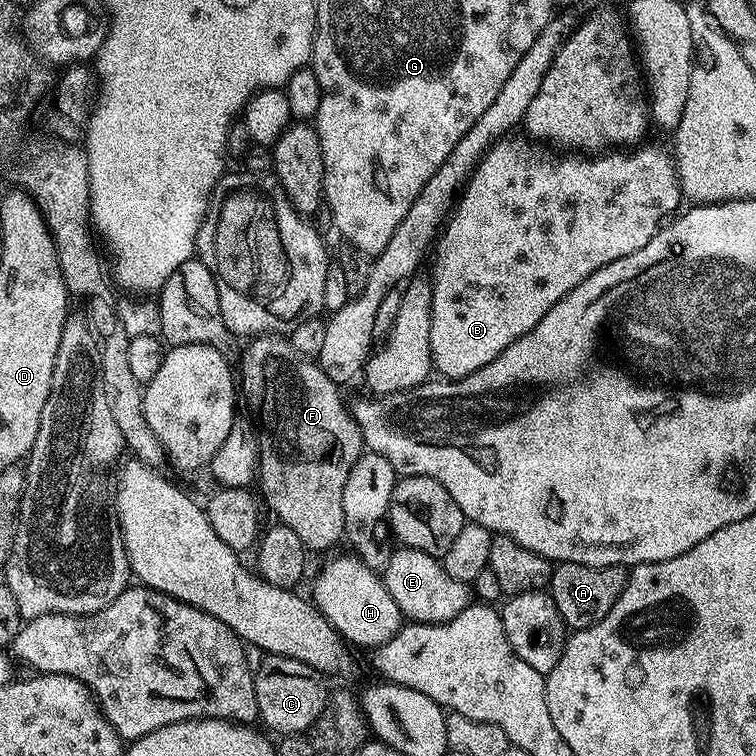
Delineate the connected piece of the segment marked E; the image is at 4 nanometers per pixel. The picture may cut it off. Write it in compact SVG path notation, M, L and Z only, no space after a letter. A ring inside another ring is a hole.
M397 547L397 552L387 557L382 569L382 579L390 598L400 607L409 621L418 624L445 624L473 603L474 592L469 585L446 574L443 563L437 557L417 548Z

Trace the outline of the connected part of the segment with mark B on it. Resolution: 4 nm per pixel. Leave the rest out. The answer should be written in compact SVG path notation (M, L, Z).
M505 138L493 145L489 152L484 153L471 180L463 189L454 211L449 215L446 227L434 248L436 276L434 275L432 286L432 325L430 326L432 362L437 373L441 372L442 375L449 376L453 382L459 382L464 377L471 376L482 366L494 362L494 358L498 358L498 354L502 354L506 346L510 346L517 338L528 333L566 293L577 288L590 274L646 246L646 242L650 242L650 238L654 238L654 234L659 232L665 221L673 215L672 200L668 196L679 197L681 195L673 157L669 153L667 156L660 148L640 146L631 154L600 154L597 155L600 156L597 160L556 161L548 156L532 156L530 149L523 148L520 144L511 144L510 141L511 139Z

